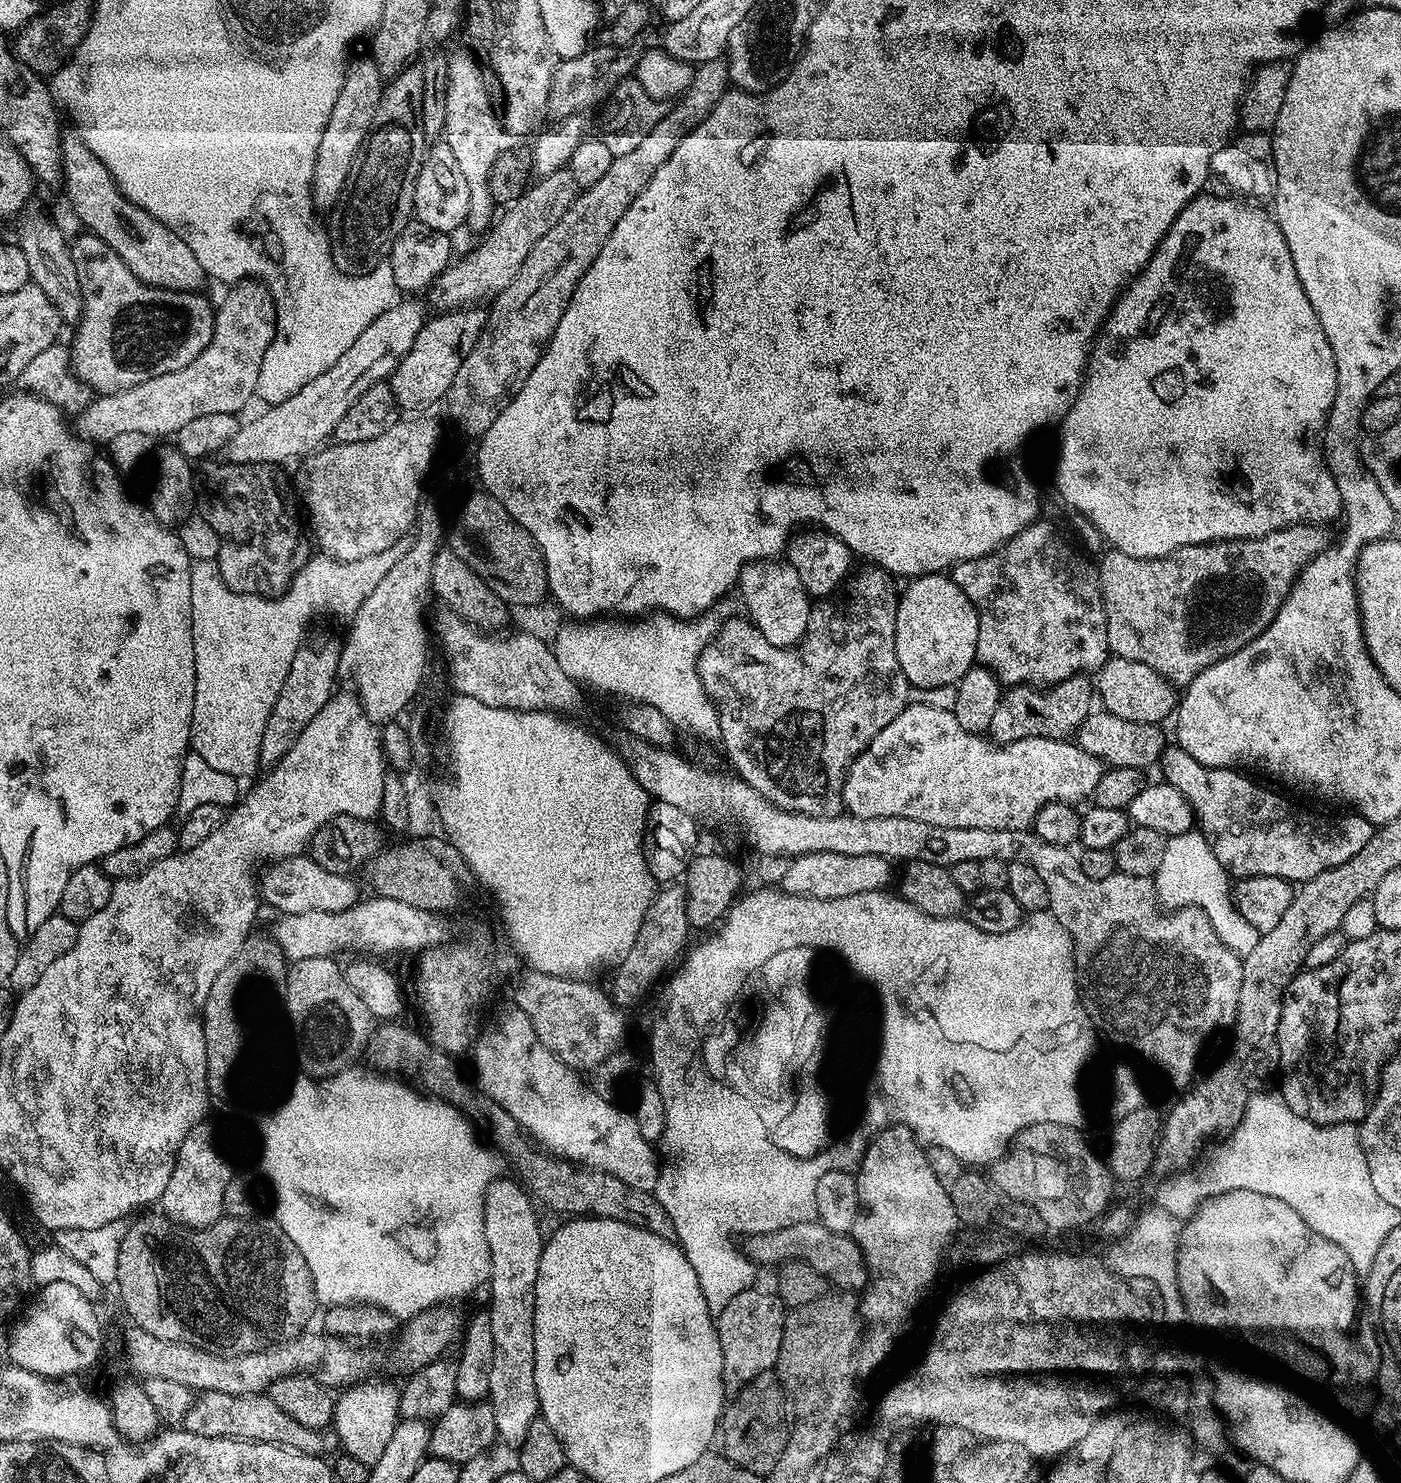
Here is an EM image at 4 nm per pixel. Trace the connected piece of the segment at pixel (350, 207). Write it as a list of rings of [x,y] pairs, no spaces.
[[[406,67],[384,85],[372,128],[368,131],[366,147],[356,157],[356,163],[348,172],[344,191],[330,212],[332,257],[338,270],[347,276],[358,276],[374,270],[392,251],[398,234],[402,234],[402,230],[413,219],[416,179],[426,155],[423,101],[423,67]]]

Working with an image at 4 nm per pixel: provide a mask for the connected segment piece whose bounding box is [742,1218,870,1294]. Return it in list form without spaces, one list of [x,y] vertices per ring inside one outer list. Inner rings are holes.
[[[816,1218],[794,1222],[773,1232],[754,1232],[745,1240],[748,1241],[742,1244],[742,1251],[757,1266],[763,1264],[779,1266],[786,1260],[801,1260],[806,1262],[806,1266],[814,1266],[814,1270],[825,1276],[833,1289],[856,1294],[868,1285],[870,1279],[868,1267],[856,1241],[851,1235],[828,1230]]]

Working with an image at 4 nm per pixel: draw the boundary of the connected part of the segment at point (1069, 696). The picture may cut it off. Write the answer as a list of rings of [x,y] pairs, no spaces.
[[[1077,674],[1057,684],[1033,686],[1018,684],[1001,695],[998,710],[990,721],[987,735],[997,744],[1008,744],[1022,738],[1050,738],[1063,740],[1071,737],[1094,708],[1094,684],[1087,675]]]

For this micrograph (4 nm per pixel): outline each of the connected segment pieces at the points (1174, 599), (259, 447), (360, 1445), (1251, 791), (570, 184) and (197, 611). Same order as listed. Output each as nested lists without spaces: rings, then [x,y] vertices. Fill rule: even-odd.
[[[1301,522],[1253,540],[1191,544],[1161,560],[1139,560],[1130,554],[1109,550],[1104,561],[1099,561],[1098,571],[1111,655],[1142,662],[1158,670],[1158,674],[1171,680],[1173,685],[1187,686],[1202,670],[1242,650],[1242,646],[1270,626],[1300,571],[1324,551],[1324,531],[1323,527]]]
[[[402,300],[394,304],[370,326],[366,326],[330,370],[320,374],[314,382],[308,382],[284,404],[271,405],[265,409],[266,413],[248,423],[245,421],[227,444],[225,459],[232,464],[277,466],[295,455],[295,458],[303,458],[317,451],[326,442],[324,440],[330,440],[335,435],[338,422],[358,398],[366,390],[391,377],[412,348],[425,323],[426,315],[420,303]]]
[[[375,1380],[357,1382],[345,1387],[340,1392],[341,1396],[335,1397],[331,1422],[343,1455],[358,1458],[358,1462],[369,1466],[376,1464],[378,1458],[382,1458],[382,1450],[386,1450],[390,1443],[390,1437],[394,1435],[398,1423],[400,1407],[400,1388]]]
[[[1179,746],[1165,747],[1158,761],[1158,768],[1164,771],[1163,779],[1173,784],[1192,804],[1195,823],[1203,832],[1210,850],[1218,858],[1218,862],[1227,868],[1233,877],[1273,876],[1289,882],[1303,882],[1322,874],[1322,870],[1342,866],[1342,862],[1350,862],[1356,848],[1362,850],[1360,844],[1366,846],[1370,842],[1374,825],[1366,817],[1359,814],[1348,816],[1319,816],[1308,808],[1299,808],[1291,804],[1284,796],[1263,788],[1251,780],[1251,775],[1235,768],[1207,768],[1202,766],[1186,750]]]
[[[567,170],[537,179],[528,191],[505,211],[508,213],[495,221],[487,233],[488,240],[474,249],[465,260],[457,259],[449,264],[448,269],[437,277],[430,289],[437,309],[455,310],[499,296],[502,290],[506,290],[506,286],[510,286],[510,282],[514,282],[518,270],[522,270],[522,262],[526,262],[526,254],[534,250],[538,238],[542,238],[542,234],[546,234],[546,230],[550,230],[550,226],[554,226],[554,222],[558,222],[558,218],[562,218],[566,210],[570,210],[577,195],[576,183],[572,173]]]
[[[387,548],[365,560],[343,564],[341,560],[313,555],[292,579],[283,596],[251,596],[235,592],[226,584],[220,567],[211,560],[197,560],[190,570],[190,598],[192,599],[192,641],[194,642],[194,714],[192,715],[191,751],[197,752],[214,770],[237,778],[248,776],[260,763],[259,747],[262,734],[274,710],[275,699],[290,672],[291,663],[305,643],[304,631],[316,612],[328,611],[332,616],[351,618],[366,602],[386,574],[400,561],[396,548]]]

